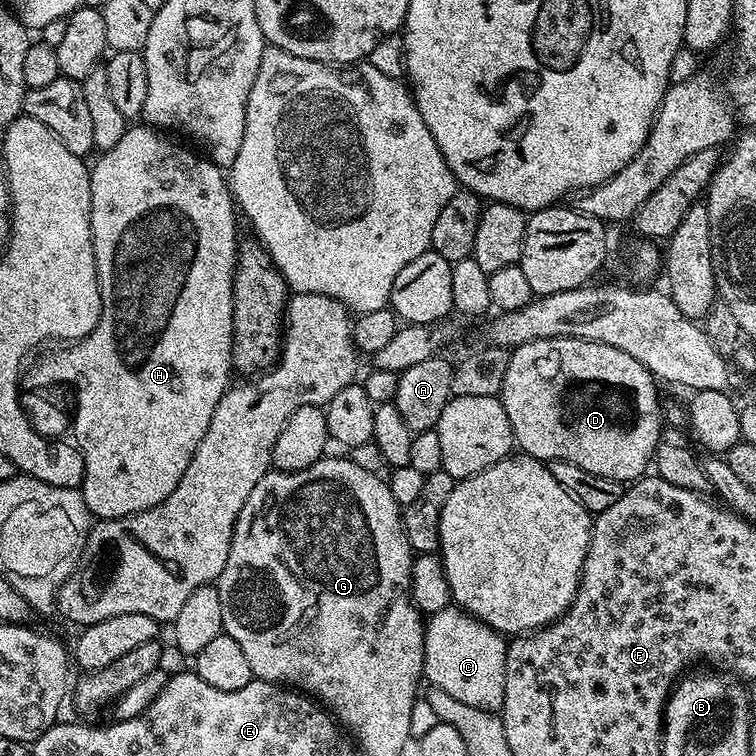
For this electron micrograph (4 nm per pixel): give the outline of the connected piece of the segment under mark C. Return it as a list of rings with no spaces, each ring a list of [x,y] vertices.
[[[449,606],[431,613],[424,626],[424,675],[429,685],[446,690],[451,697],[467,706],[477,707],[488,713],[499,713],[504,707],[506,690],[506,654],[508,645],[505,637],[490,626],[457,608]]]

